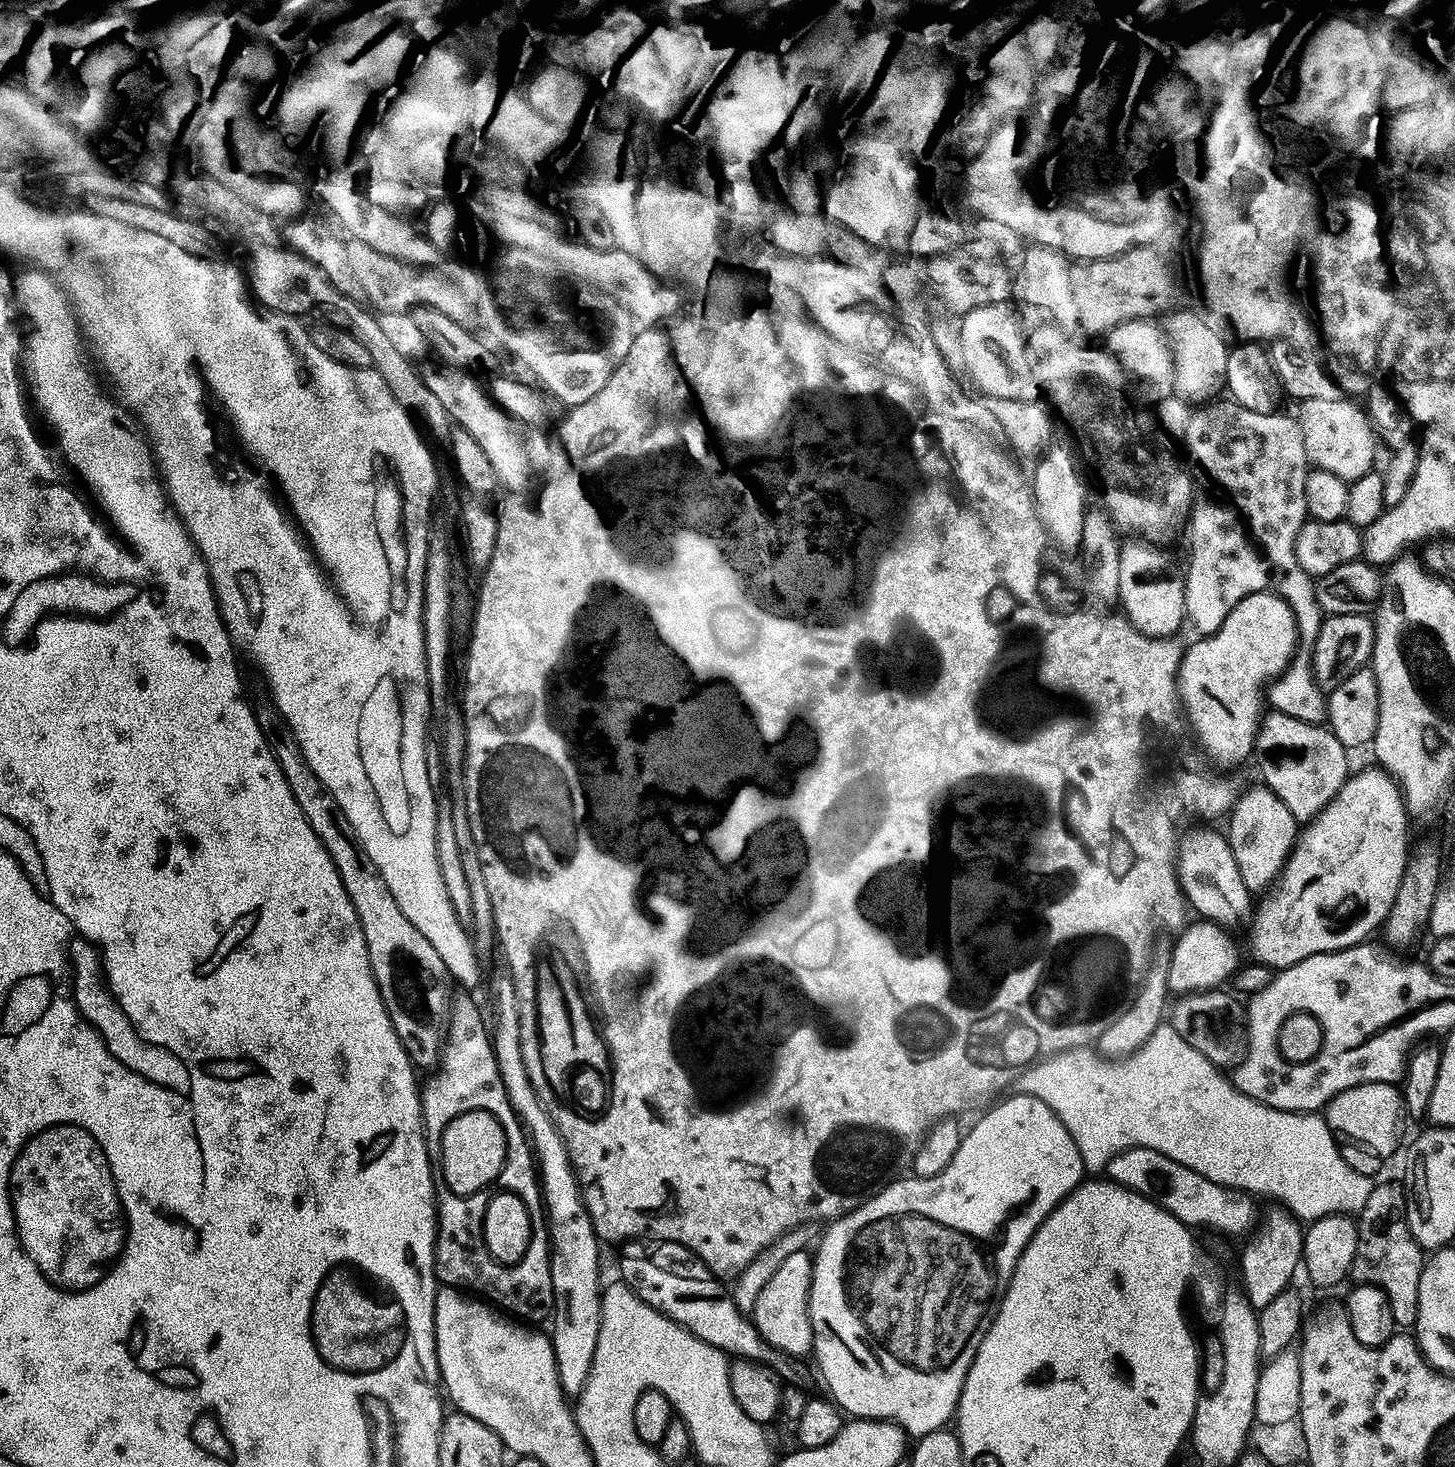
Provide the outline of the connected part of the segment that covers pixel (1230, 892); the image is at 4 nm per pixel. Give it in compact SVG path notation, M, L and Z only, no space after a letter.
M1196 828L1185 835L1183 833L1177 841L1176 871L1177 880L1187 905L1198 911L1199 917L1225 928L1233 928L1234 925L1247 927L1251 923L1251 915L1254 911L1252 894L1242 882L1242 876L1238 871L1237 863L1234 861L1234 854L1227 837L1221 831L1218 833L1206 828Z

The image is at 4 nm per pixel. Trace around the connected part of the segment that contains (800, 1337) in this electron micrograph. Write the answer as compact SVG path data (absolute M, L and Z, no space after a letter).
M807 1251L790 1254L790 1258L786 1258L782 1267L771 1276L770 1282L766 1282L750 1313L750 1319L756 1325L758 1334L762 1334L762 1338L771 1348L776 1348L787 1356L804 1358L812 1352L812 1323L808 1309L812 1262L813 1257Z

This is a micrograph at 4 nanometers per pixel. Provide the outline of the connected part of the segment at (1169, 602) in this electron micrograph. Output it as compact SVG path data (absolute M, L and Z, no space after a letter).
M1148 542L1125 543L1120 550L1118 562L1118 582L1116 592L1120 596L1120 604L1124 607L1123 615L1137 633L1149 637L1175 637L1180 628L1180 623L1185 623L1184 614L1184 582L1172 568L1168 568L1168 560L1155 552L1153 545Z

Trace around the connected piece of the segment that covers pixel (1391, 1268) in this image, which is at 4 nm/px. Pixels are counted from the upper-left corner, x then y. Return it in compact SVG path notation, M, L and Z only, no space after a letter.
M1377 1183L1358 1213L1358 1248L1351 1263L1349 1279L1356 1284L1380 1288L1388 1300L1397 1327L1413 1327L1418 1312L1419 1275L1424 1252L1404 1223L1404 1190L1399 1183Z

